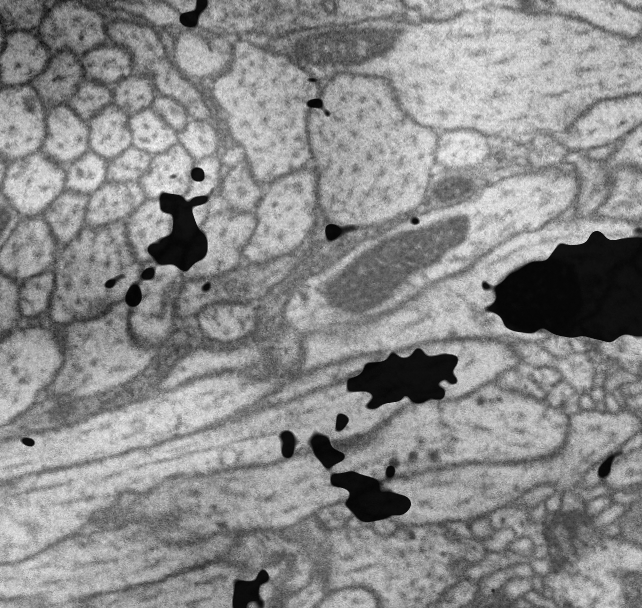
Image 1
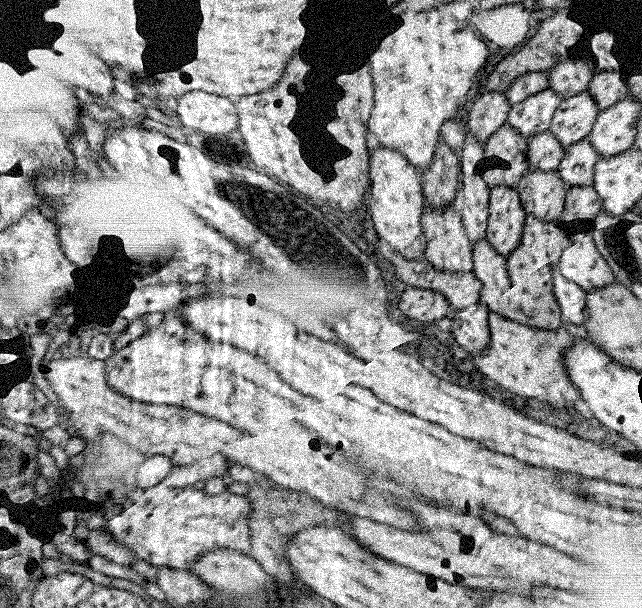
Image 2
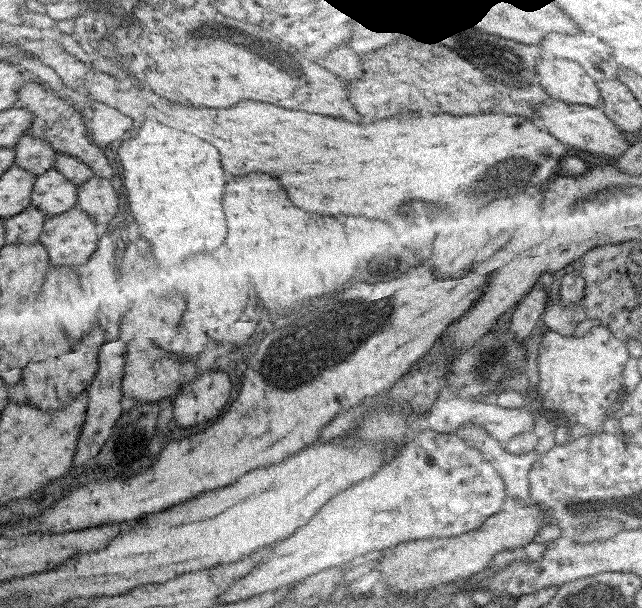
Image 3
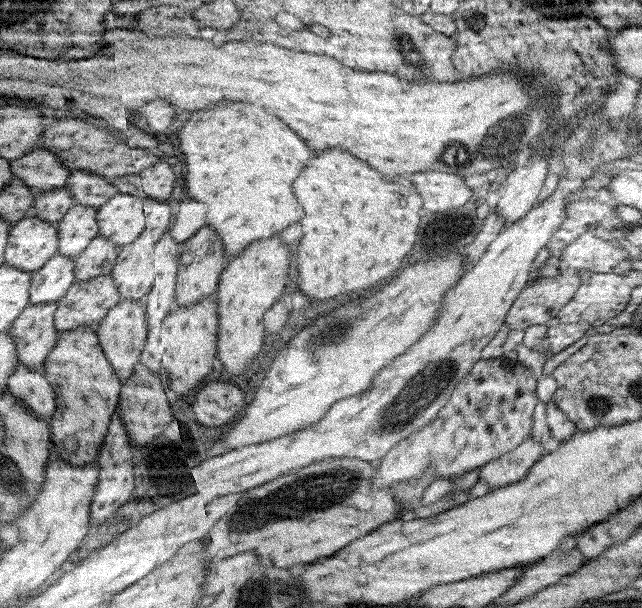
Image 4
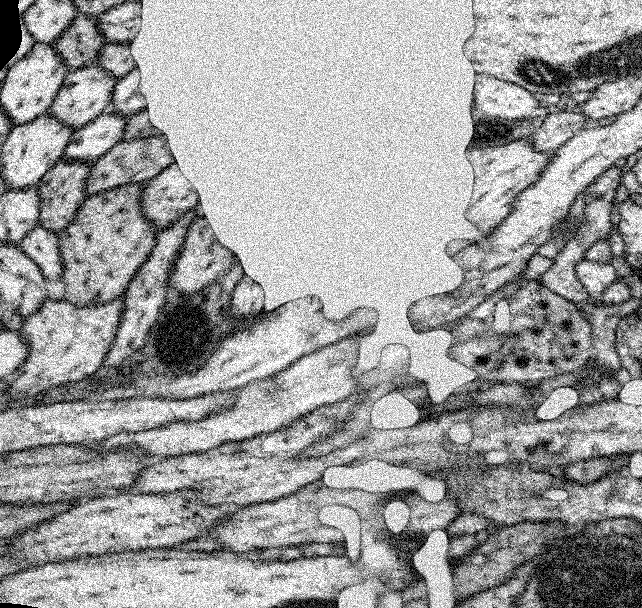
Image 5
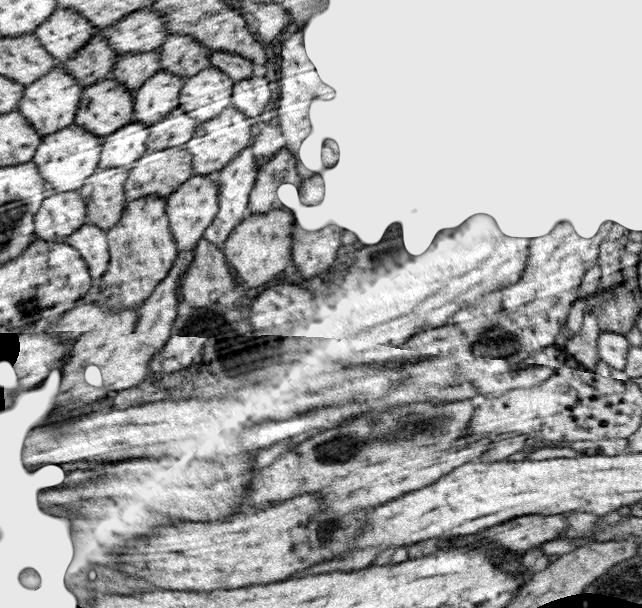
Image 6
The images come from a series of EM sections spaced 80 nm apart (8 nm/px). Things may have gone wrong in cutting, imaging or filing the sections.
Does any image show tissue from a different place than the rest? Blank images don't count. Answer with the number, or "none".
none

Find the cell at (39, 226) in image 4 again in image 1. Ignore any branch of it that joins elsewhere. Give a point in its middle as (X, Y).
(69, 139)

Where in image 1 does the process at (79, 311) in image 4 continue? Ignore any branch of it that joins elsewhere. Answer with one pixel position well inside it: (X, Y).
(116, 201)

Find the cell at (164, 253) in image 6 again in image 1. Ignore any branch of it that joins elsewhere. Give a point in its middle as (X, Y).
(99, 269)

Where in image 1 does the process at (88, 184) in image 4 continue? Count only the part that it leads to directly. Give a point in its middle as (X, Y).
(138, 92)

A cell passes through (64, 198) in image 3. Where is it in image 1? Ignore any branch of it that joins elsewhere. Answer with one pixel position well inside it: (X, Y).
(150, 131)

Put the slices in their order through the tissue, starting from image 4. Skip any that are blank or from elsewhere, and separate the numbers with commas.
4, 6, 5, 3, 2, 1

